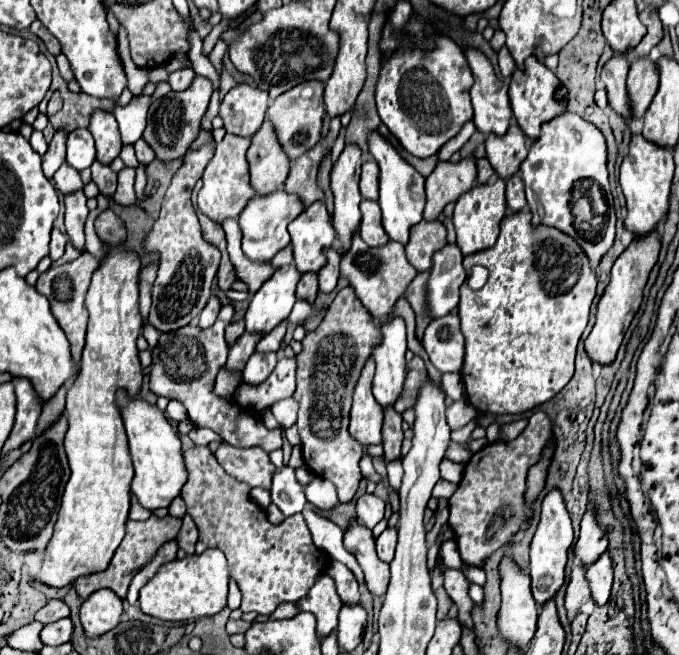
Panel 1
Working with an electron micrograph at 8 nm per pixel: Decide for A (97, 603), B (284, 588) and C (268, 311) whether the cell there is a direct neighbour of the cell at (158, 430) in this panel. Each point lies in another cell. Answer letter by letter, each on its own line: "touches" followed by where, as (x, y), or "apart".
A: apart
B: touches (186, 472)
C: apart

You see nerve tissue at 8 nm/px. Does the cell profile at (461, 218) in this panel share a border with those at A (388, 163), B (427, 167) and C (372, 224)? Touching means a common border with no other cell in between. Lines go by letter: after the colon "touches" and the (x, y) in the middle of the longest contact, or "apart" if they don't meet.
A: apart
B: apart
C: apart

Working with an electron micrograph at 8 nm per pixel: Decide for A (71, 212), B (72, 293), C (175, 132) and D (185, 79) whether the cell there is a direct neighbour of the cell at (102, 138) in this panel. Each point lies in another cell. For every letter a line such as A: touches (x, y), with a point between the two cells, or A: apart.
A: apart
B: apart
C: apart
D: apart

